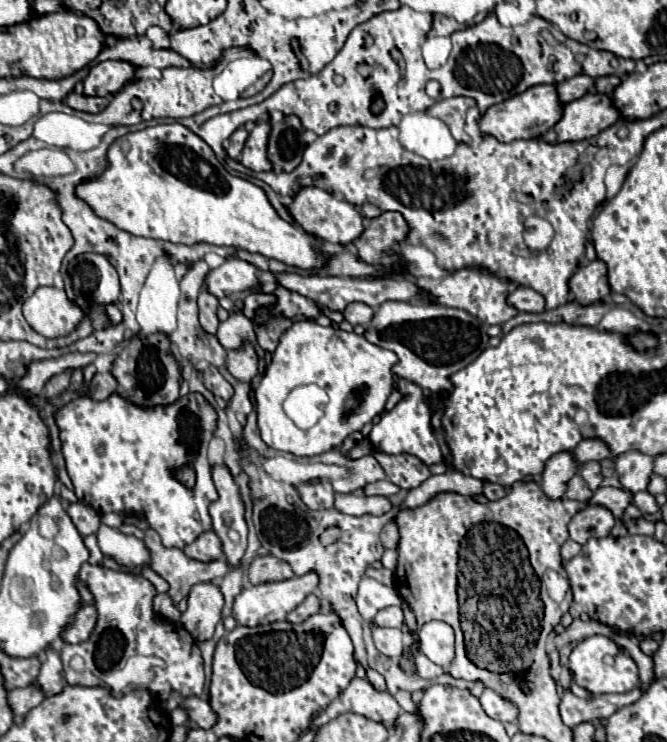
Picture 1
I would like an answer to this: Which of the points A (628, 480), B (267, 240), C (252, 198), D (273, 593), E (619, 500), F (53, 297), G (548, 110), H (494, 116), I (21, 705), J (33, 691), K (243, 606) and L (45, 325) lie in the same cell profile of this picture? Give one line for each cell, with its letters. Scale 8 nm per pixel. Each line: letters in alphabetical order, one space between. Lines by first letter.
A
B C
D K
E
F L
G H
I J

